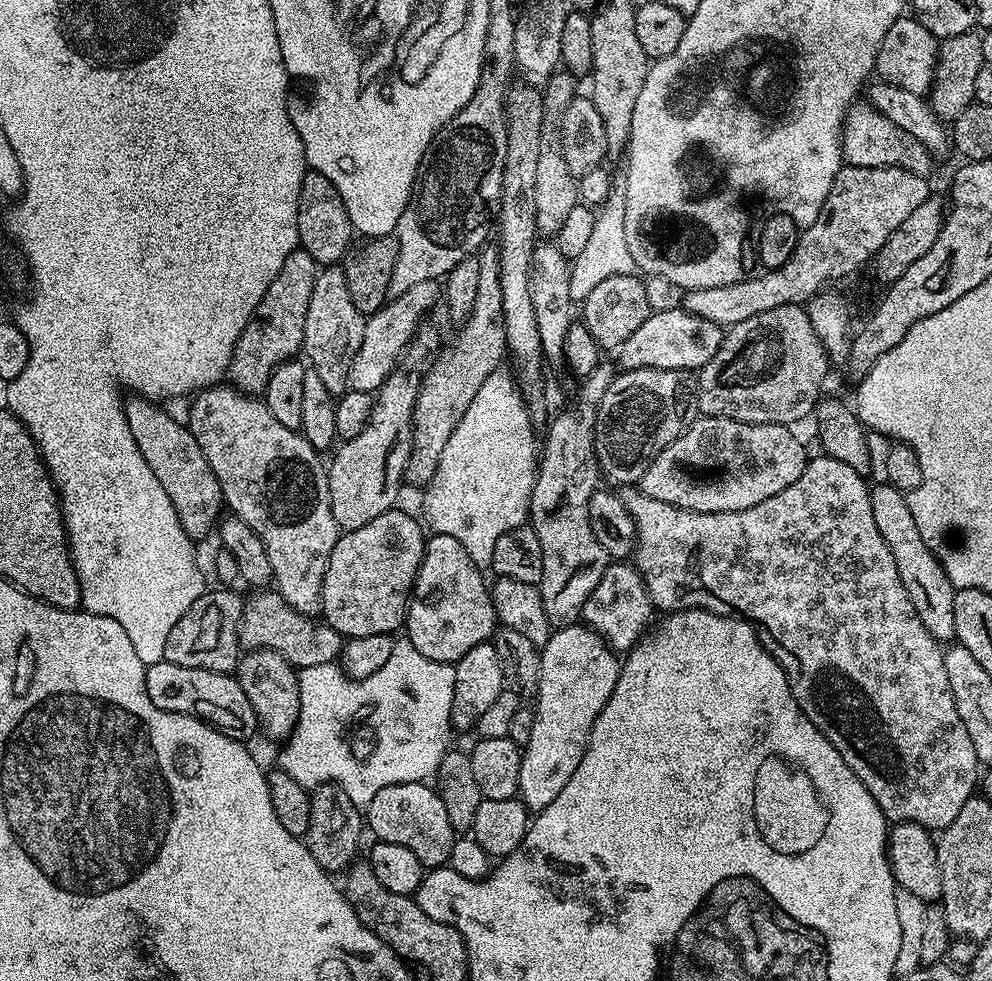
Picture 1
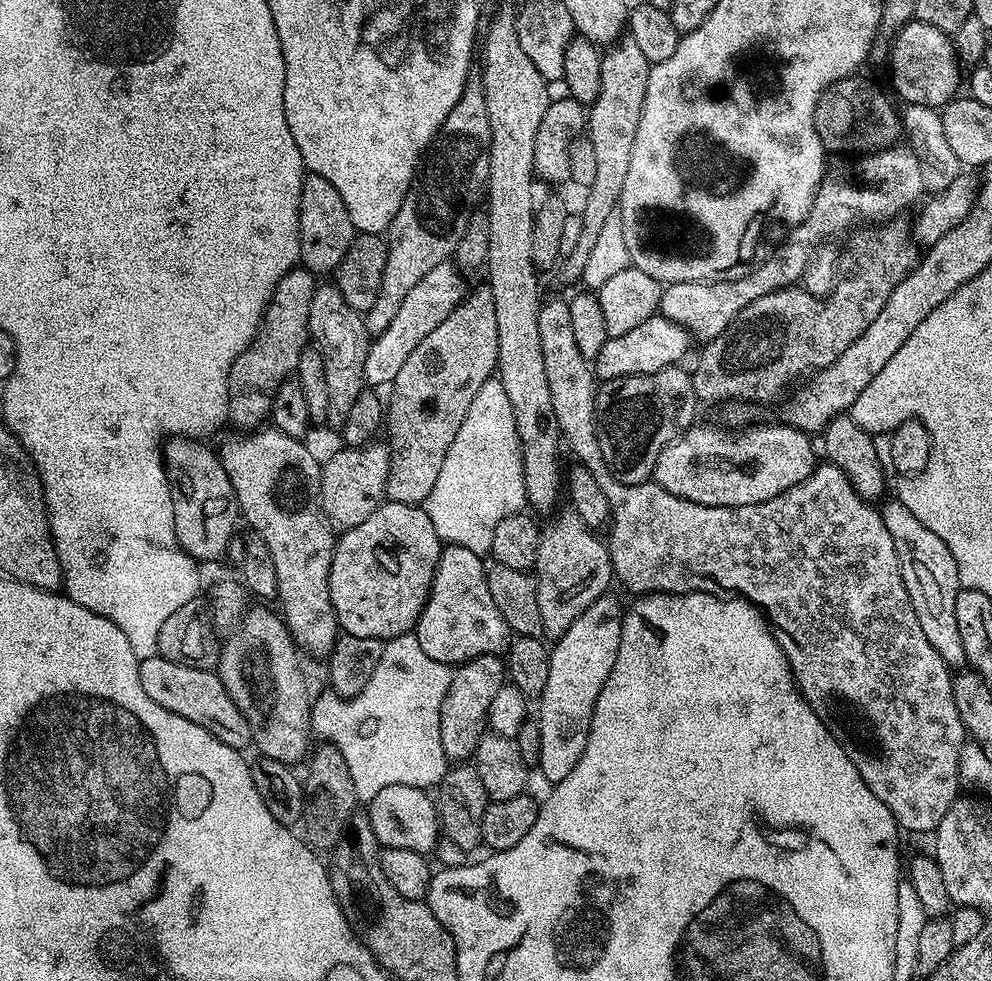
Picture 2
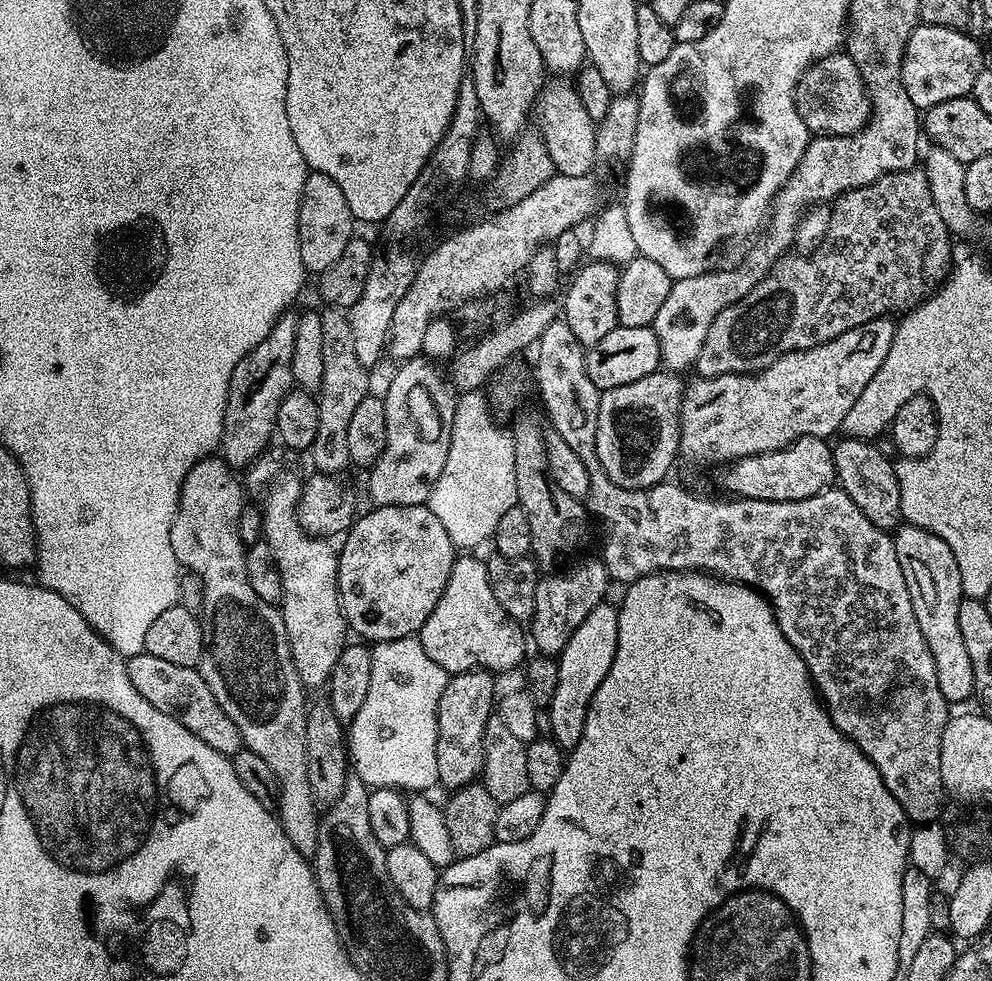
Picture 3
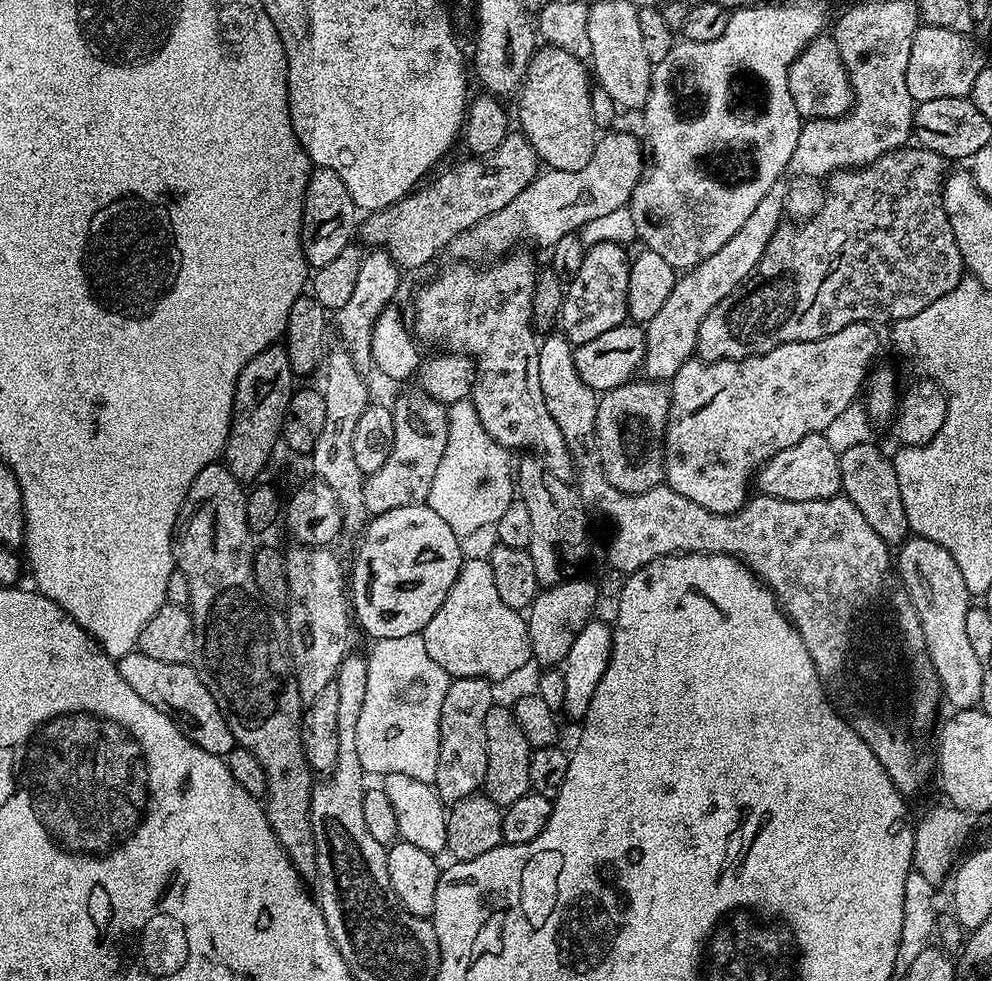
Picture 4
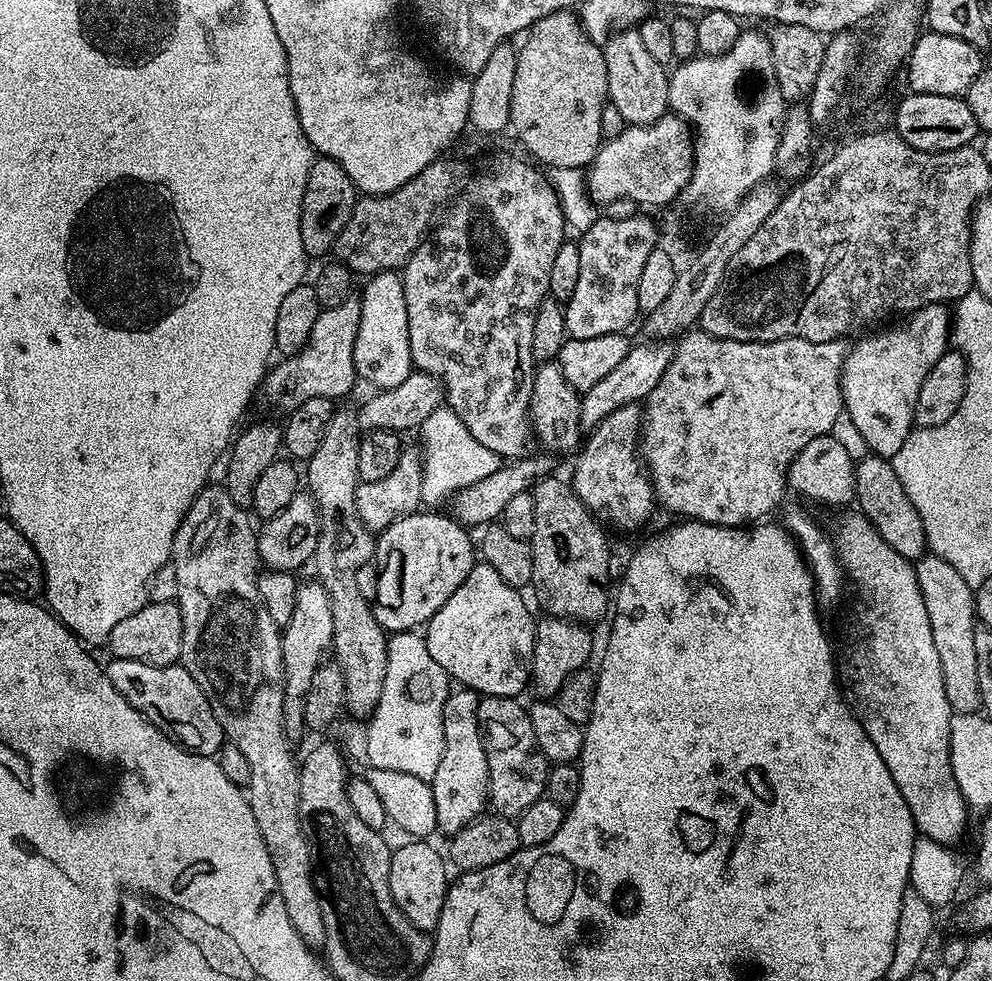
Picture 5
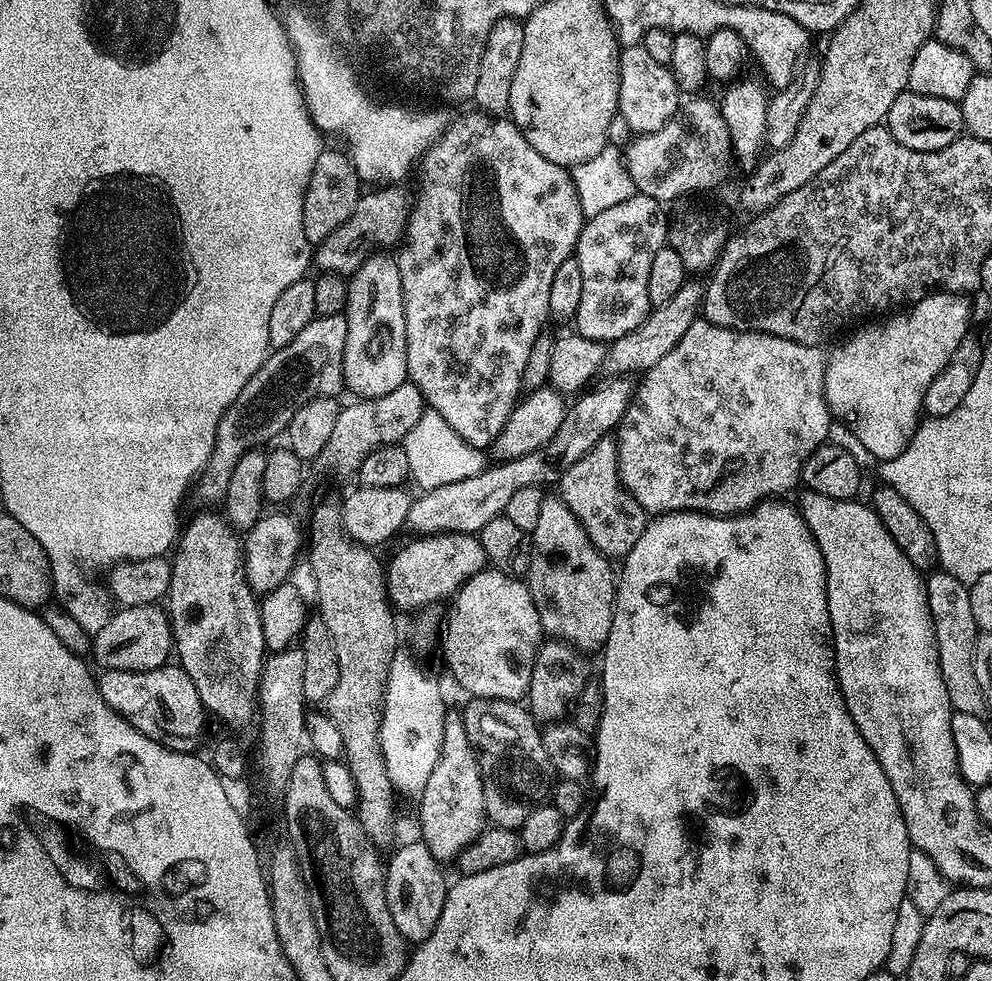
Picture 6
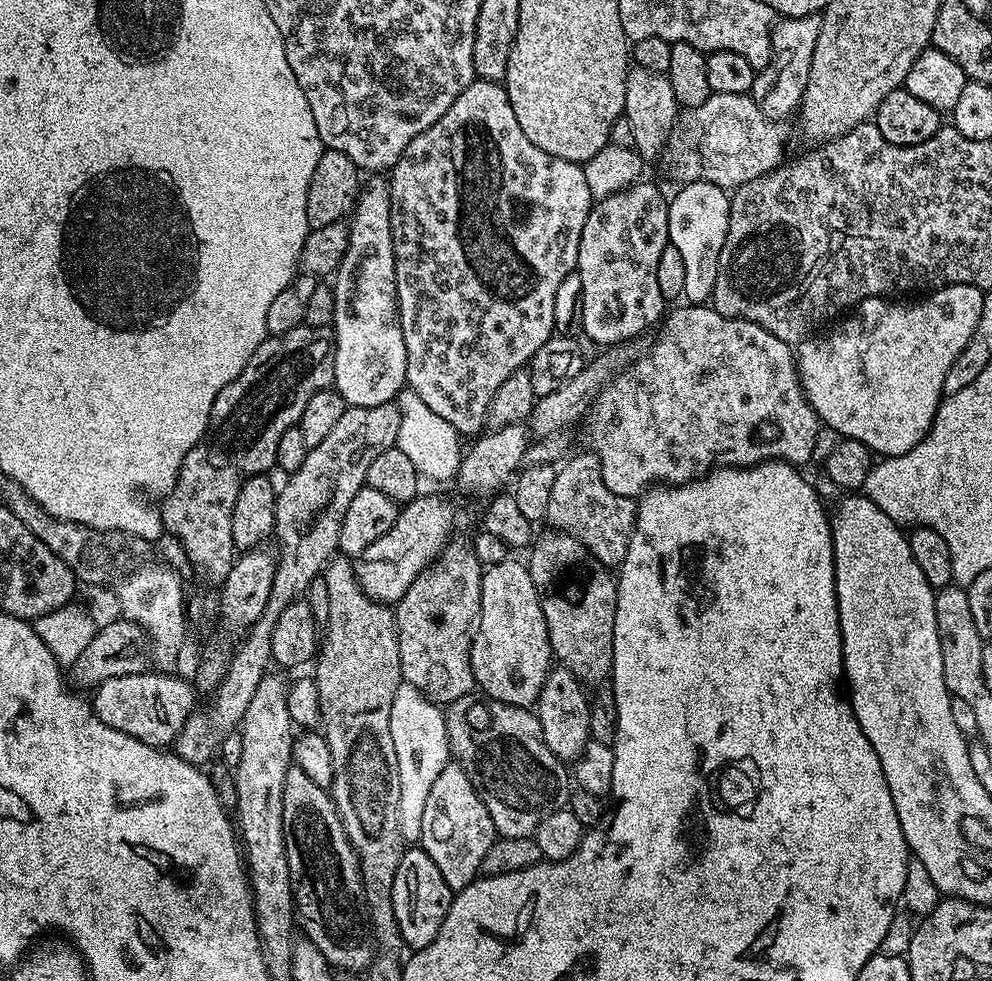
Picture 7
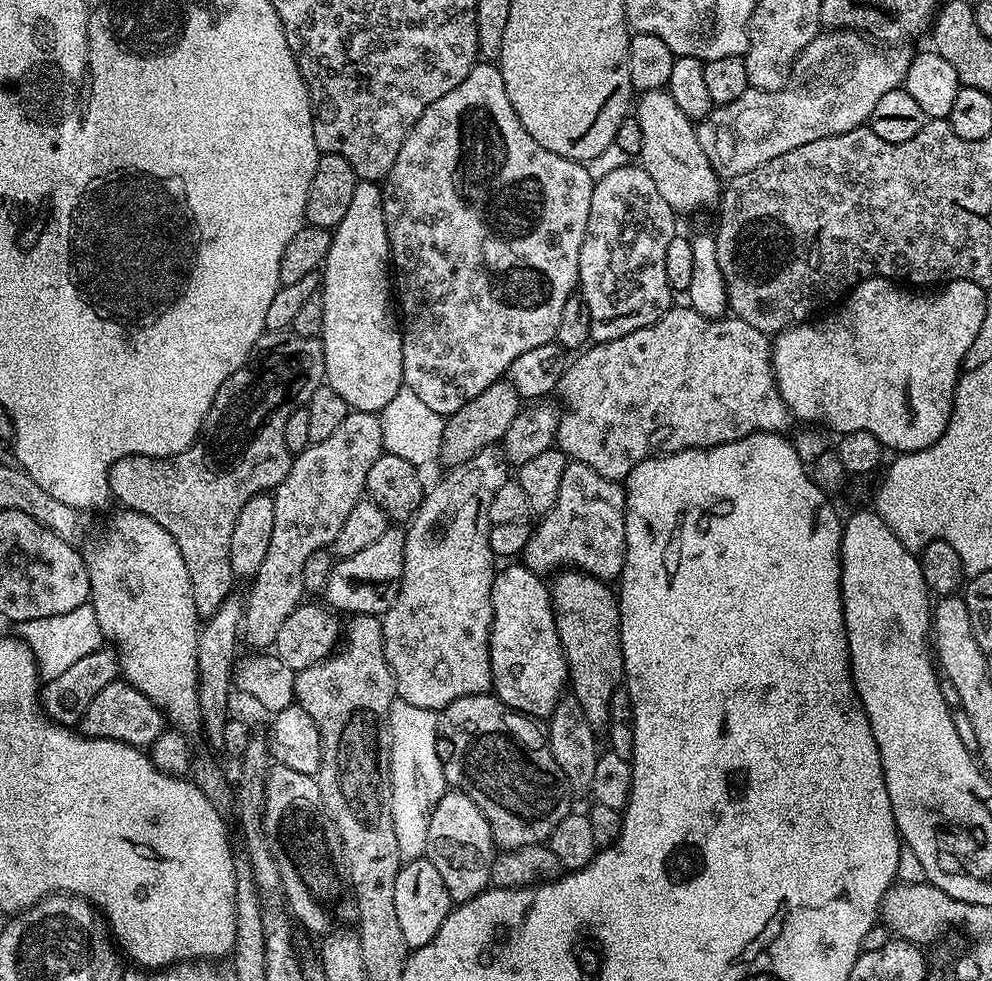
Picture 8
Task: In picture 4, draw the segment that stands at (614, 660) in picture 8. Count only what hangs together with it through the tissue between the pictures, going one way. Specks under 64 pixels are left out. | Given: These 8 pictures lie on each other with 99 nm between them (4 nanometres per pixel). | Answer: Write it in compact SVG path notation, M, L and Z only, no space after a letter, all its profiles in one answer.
M535 454L523 457L525 460L515 465L514 484L518 489L519 499L524 501L527 512L530 514L530 546L527 552L534 558L534 574L541 586L560 584L564 580L577 575L576 568L584 564L588 551L592 548L592 540L588 537L589 509L580 501L580 493L569 481L554 478L552 471L544 465L543 459Z

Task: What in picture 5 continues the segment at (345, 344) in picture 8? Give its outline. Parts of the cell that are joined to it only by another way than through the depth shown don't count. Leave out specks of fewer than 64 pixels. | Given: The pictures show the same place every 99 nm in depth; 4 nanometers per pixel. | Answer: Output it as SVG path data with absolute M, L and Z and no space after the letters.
M399 271L377 272L367 277L368 285L364 293L358 296L360 302L360 321L358 322L358 338L354 342L354 366L357 377L368 384L373 384L373 389L383 390L393 388L406 382L412 373L412 355L410 354L410 334L406 322L406 298L404 297L404 281Z

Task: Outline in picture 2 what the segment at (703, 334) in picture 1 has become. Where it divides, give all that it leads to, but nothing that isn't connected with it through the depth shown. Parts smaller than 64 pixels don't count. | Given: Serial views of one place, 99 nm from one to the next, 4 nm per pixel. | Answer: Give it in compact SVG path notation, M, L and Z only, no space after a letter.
M654 315L638 330L629 330L621 336L609 336L608 341L598 350L594 361L594 372L601 381L617 380L623 376L641 376L663 368L679 365L688 352L690 334L682 326L670 322L662 315Z

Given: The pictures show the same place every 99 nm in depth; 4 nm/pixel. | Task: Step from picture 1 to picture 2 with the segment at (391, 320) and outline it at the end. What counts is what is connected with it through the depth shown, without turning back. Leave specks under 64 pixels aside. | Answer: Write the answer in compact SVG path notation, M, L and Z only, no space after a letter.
M455 263L439 264L434 266L434 270L430 270L430 274L426 274L426 278L422 278L422 282L418 282L418 286L414 286L414 290L410 290L410 294L406 294L402 306L398 306L398 314L394 314L394 322L390 322L390 326L369 343L364 371L365 385L391 385L398 370L402 370L402 362L410 358L418 342L422 342L422 338L426 338L430 330L438 327L457 308L462 299L459 275L461 273Z

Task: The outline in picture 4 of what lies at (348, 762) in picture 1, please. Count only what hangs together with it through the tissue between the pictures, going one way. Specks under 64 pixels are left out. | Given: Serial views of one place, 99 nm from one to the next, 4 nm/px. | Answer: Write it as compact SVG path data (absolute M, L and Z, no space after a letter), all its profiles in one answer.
M419 632L406 634L406 638L382 638L371 645L372 652L367 653L368 673L366 674L366 699L362 702L362 714L358 714L358 758L362 761L365 773L372 772L377 778L383 778L388 774L406 774L407 777L416 778L420 782L432 784L436 779L438 770L438 746L440 745L440 715L442 714L442 698L446 698L446 690L450 683L448 672L426 651L426 642Z

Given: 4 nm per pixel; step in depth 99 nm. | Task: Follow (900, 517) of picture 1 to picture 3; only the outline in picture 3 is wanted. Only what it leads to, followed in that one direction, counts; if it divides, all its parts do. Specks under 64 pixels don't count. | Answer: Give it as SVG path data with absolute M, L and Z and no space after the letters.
M907 522L895 529L892 541L898 554L898 566L902 566L902 578L906 578L906 590L910 590L914 618L918 618L926 646L930 646L934 670L938 670L938 686L942 694L952 706L973 699L976 691L974 666L970 666L970 653L966 650L966 642L962 642L962 630L958 626L958 606L964 591L954 553L938 534L930 534L930 530L922 530L922 526Z

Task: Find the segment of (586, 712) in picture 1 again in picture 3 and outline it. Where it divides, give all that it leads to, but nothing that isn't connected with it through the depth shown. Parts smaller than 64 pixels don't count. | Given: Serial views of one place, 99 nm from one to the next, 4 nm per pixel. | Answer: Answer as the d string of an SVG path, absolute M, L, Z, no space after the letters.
M601 602L586 614L586 622L574 630L570 642L566 642L558 657L558 684L554 686L554 698L546 705L546 724L552 727L551 739L564 750L575 748L582 738L590 698L594 690L602 686L602 678L610 674L618 650L618 608L615 603L608 603Z

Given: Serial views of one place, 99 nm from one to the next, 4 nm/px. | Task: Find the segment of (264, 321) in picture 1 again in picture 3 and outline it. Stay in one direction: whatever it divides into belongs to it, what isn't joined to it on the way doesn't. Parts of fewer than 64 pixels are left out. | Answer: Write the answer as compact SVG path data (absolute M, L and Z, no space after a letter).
M289 310L282 313L274 322L270 334L234 366L234 374L230 374L230 390L226 398L226 414L224 415L224 433L220 439L219 451L222 458L233 470L244 470L255 465L265 455L264 447L276 436L276 415L278 406L282 406L282 398L294 387L292 378L292 363L294 362L294 337L298 334L300 316Z

